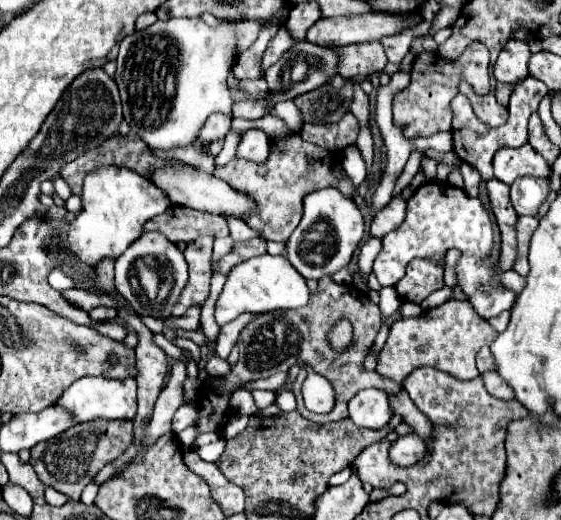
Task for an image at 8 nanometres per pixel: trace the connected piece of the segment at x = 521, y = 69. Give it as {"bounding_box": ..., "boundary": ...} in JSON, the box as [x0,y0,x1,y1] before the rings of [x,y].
{"bounding_box":[495,40,529,84],"boundary":[[[507,40],[503,46],[497,62],[495,62],[495,78],[497,82],[517,84],[529,76],[527,62],[529,62],[529,46],[521,40]]]}

